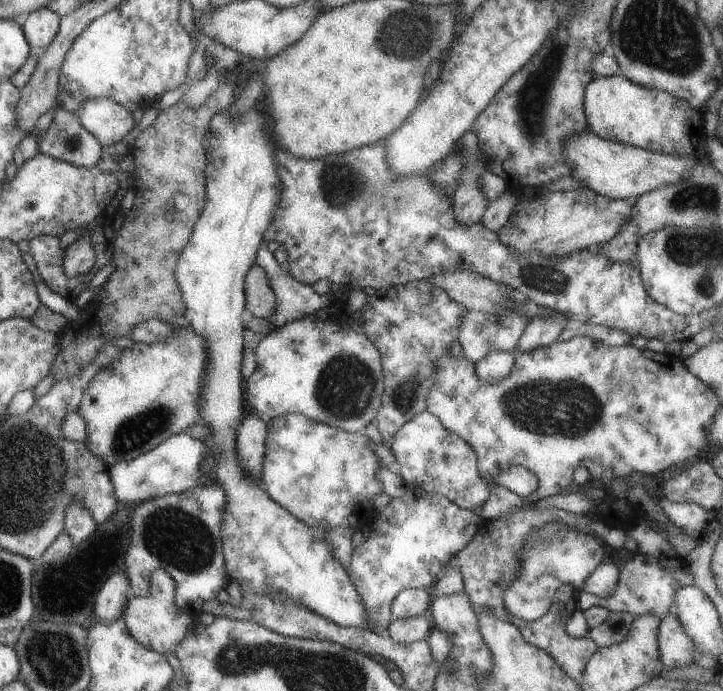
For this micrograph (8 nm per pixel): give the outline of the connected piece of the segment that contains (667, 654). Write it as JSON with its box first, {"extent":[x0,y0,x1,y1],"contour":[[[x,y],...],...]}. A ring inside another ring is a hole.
{"extent":[657,614,697,666],"contour":[[[676,614],[666,615],[657,630],[659,657],[664,666],[690,666],[697,655],[697,646],[686,634]]]}

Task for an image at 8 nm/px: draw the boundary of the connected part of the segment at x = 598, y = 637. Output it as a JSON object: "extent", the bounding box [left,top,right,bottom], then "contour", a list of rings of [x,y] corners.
{"extent":[587,611,635,647],"contour":[[[610,611],[602,624],[588,629],[587,637],[600,647],[618,646],[627,636],[635,616],[618,611]]]}

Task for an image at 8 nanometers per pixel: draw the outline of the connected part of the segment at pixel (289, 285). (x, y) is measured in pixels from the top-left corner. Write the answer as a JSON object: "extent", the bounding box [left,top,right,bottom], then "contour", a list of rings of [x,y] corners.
{"extent":[255,242,346,327],"contour":[[[264,242],[260,245],[257,252],[257,257],[255,262],[261,267],[264,267],[266,274],[269,276],[269,283],[275,294],[275,307],[274,312],[269,316],[270,324],[276,327],[285,325],[286,323],[295,321],[296,319],[304,318],[305,316],[313,315],[316,311],[320,309],[325,309],[326,306],[330,306],[333,300],[344,299],[346,296],[342,297],[339,293],[328,292],[324,294],[318,294],[312,285],[302,284],[298,282],[294,277],[288,274],[287,269],[283,268],[279,262],[275,259],[275,256],[267,247],[268,242]]]}

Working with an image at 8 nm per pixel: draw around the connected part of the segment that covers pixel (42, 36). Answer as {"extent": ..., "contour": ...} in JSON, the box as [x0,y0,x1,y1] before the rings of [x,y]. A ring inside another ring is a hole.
{"extent":[20,7,61,48],"contour":[[[48,7],[31,12],[20,25],[30,48],[46,48],[56,36],[61,16]]]}

